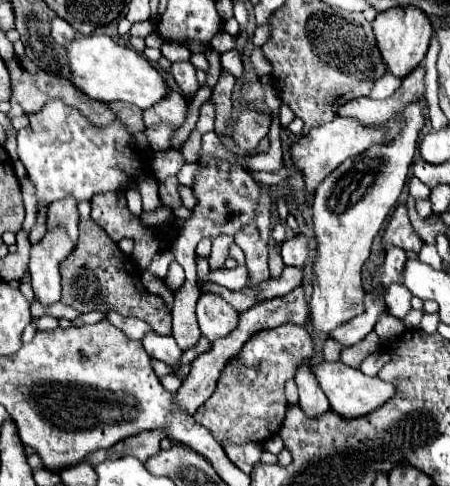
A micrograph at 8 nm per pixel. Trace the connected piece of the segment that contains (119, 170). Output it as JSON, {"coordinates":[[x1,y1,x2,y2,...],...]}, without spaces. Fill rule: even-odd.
{"coordinates":[[49,99,39,113,29,115,29,127,17,133,17,153,19,161,25,165,31,183,35,185,37,207,49,207,53,201,73,197,77,203,91,201,97,193,125,191,127,187,137,187,149,171,151,149,141,149,137,137,127,131,119,119,107,127,95,127,79,109,63,103,61,99]]}

